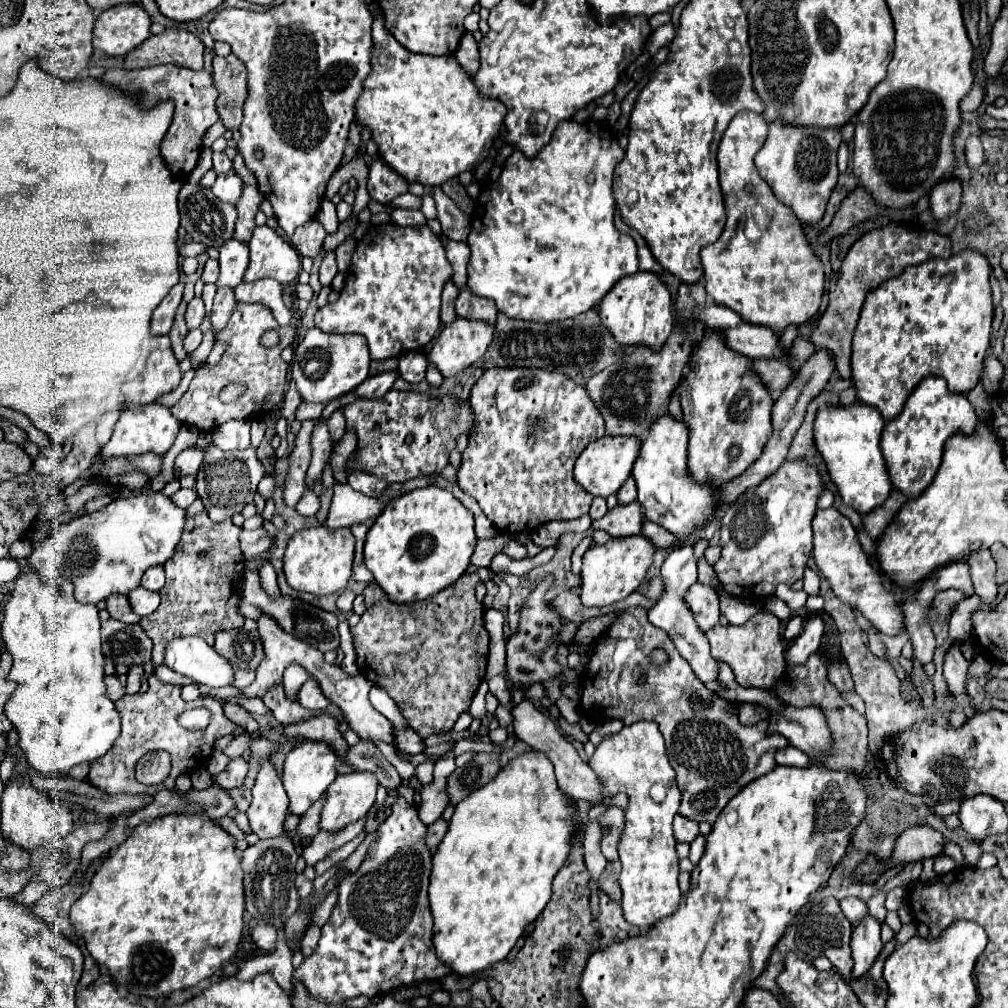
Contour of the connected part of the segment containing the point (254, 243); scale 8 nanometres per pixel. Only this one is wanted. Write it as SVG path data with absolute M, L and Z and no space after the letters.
M256 226L248 248L250 264L246 268L244 282L254 282L260 278L274 278L282 286L296 282L300 274L300 256L296 248L272 228Z

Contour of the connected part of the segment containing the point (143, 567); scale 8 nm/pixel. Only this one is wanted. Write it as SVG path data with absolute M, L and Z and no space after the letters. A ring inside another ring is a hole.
M144 490L130 498L114 498L110 504L102 506L100 510L82 514L70 522L60 522L48 538L32 544L32 554L26 558L26 562L32 570L38 572L44 584L56 580L56 574L62 572L62 576L74 584L74 598L78 602L98 604L112 594L128 596L130 590L140 586L140 578L148 568L164 566L164 562L172 558L176 542L180 542L184 520L186 520L186 510L172 506L168 496L164 496L162 492L154 494L150 490ZM88 554L92 556L90 562L86 562Z

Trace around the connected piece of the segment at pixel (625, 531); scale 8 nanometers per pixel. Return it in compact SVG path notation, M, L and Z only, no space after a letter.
M632 502L632 504L626 504L626 506L618 504L616 508L608 510L600 520L594 520L592 528L594 530L604 530L610 536L636 536L642 530L642 506L638 502Z

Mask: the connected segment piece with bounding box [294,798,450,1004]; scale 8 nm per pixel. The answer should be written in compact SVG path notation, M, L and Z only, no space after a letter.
M396 798L390 816L380 824L376 840L368 848L366 860L352 876L344 878L344 884L340 884L338 904L334 906L330 920L322 926L322 936L316 952L304 958L302 966L294 970L294 978L304 982L312 996L326 1000L328 1004L342 1004L346 998L374 998L392 986L420 980L438 980L450 972L450 968L436 958L430 940L432 912L426 892L432 870L432 854L424 844L424 836L426 826L420 822L418 810L404 798Z

